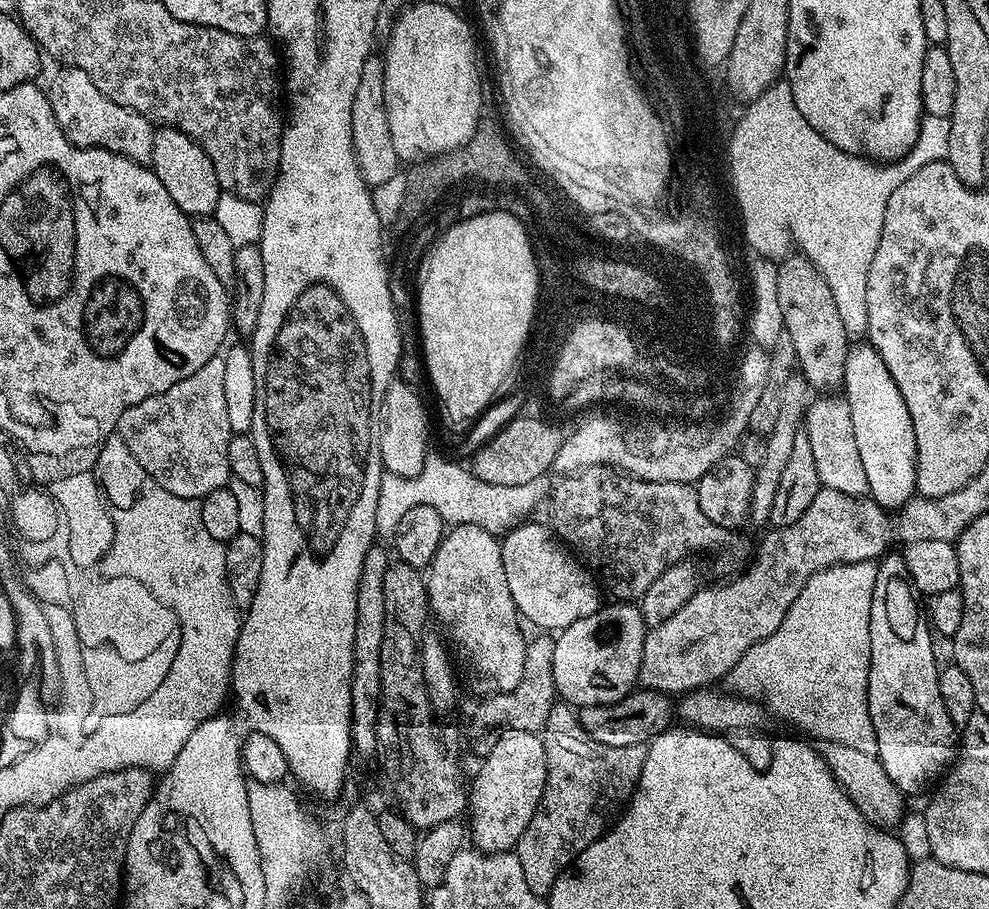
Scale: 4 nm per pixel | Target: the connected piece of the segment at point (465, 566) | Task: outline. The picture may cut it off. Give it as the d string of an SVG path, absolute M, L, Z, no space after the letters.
M457 524L453 525L449 529L438 546L438 550L435 551L435 556L426 572L425 584L427 586L428 605L434 618L444 626L456 648L453 646L455 657L460 663L462 661L462 668L466 672L466 676L470 682L471 688L478 693L478 696L492 695L495 692L509 692L515 686L518 686L518 682L522 680L523 667L525 666L525 646L527 644L527 637L524 636L520 624L522 625L519 611L515 606L515 602L510 594L510 587L508 587L508 578L506 570L504 570L502 547L499 539L482 528L478 528L477 525Z

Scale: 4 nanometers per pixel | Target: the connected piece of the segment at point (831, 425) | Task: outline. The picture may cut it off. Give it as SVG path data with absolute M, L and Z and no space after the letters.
M836 394L813 399L807 408L806 420L810 450L814 450L814 466L818 466L821 485L830 490L838 490L842 494L867 497L869 490L866 469L862 467L862 454L858 454L858 442L854 442L854 422L850 418L847 399Z

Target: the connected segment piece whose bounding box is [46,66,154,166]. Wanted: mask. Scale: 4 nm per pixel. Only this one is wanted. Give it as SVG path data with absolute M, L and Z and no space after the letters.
M64 66L59 70L61 72L53 78L52 85L47 85L46 91L54 118L70 143L79 148L110 150L130 158L136 164L151 165L154 150L152 121L126 106L118 106L118 102L110 102L110 98L106 98L106 94L102 94L102 90L90 82L90 74L80 68Z

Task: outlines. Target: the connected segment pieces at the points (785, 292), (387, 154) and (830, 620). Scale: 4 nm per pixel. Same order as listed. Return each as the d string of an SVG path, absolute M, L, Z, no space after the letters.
M792 254L779 265L778 301L782 308L786 340L792 343L799 371L810 388L820 394L832 394L843 385L850 337L842 326L842 314L830 294L830 286L818 269L799 254Z
M368 55L362 66L362 74L358 78L358 90L354 90L354 106L350 110L350 126L352 127L352 144L356 148L356 161L364 181L370 186L375 186L397 176L401 171L402 161L398 158L398 154L394 150L394 142L390 139L390 122L386 122L384 62L379 55Z
M870 560L835 564L809 578L806 586L802 586L802 594L794 598L794 606L790 606L786 618L782 618L782 626L761 644L750 646L732 667L726 677L727 687L745 700L759 702L778 719L817 736L817 741L854 746L854 750L864 749L864 736L876 736L868 709L870 602L878 578L876 567Z

